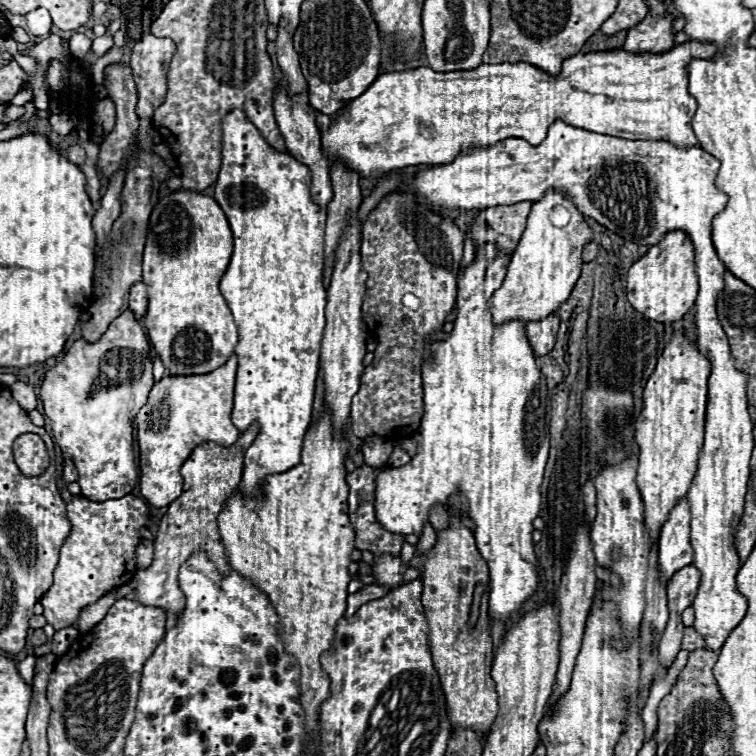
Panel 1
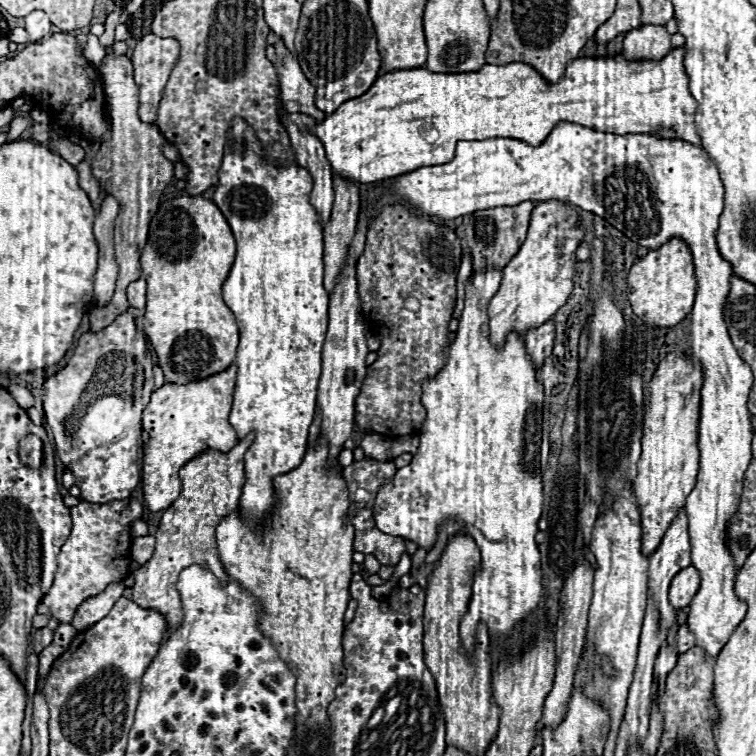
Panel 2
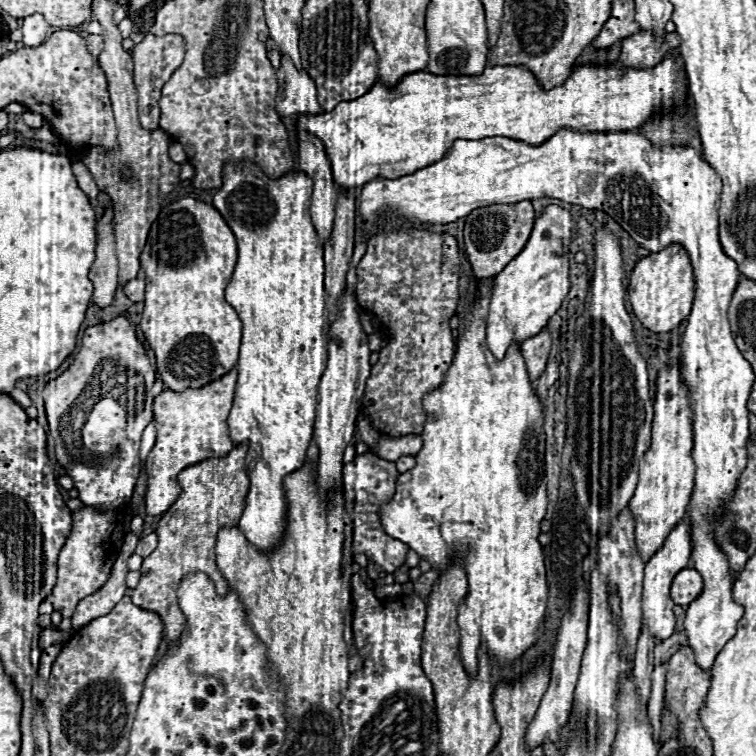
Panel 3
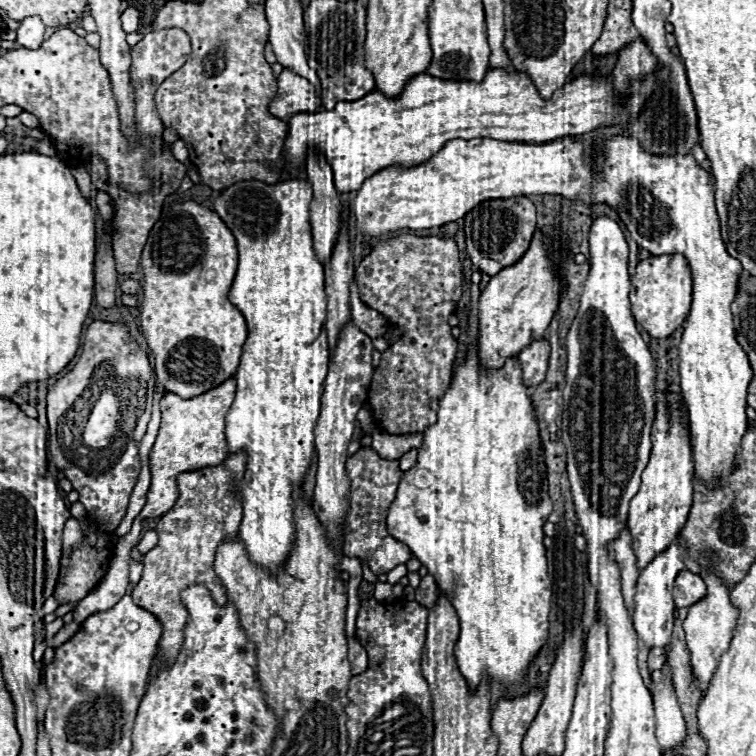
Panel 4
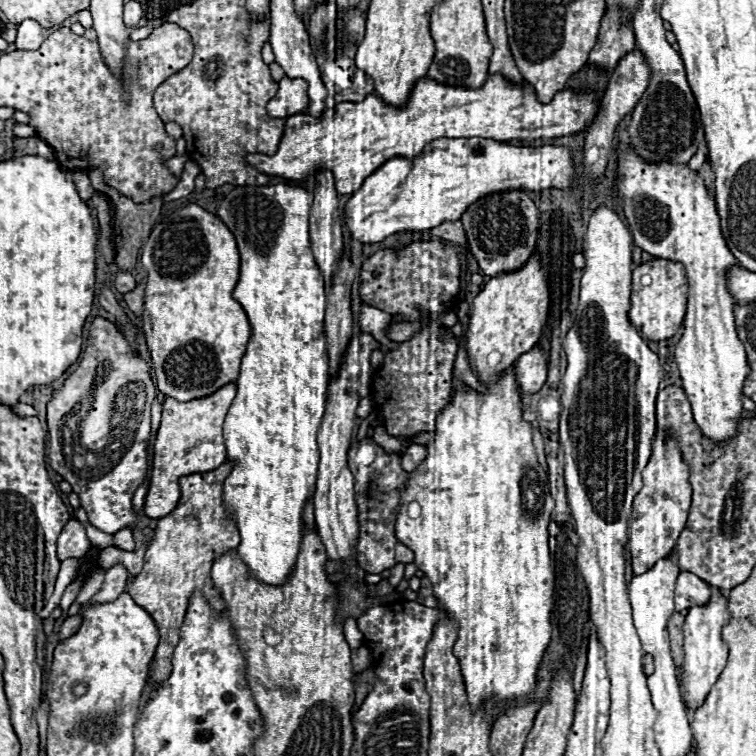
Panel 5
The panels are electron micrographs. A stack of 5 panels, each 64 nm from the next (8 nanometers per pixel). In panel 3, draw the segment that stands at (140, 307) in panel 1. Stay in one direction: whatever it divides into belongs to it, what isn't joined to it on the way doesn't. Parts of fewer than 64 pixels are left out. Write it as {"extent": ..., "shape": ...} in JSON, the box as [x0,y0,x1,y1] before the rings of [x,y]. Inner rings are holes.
{"extent":[124,280,144,302],"shape":[[[130,280],[126,286],[124,286],[124,294],[132,300],[132,302],[140,302],[144,300],[144,280]]]}

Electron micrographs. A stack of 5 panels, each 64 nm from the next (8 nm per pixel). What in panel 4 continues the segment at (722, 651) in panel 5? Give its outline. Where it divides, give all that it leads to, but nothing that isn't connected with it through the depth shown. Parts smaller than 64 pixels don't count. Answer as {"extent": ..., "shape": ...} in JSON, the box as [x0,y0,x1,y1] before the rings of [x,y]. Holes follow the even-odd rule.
{"extent":[684,574,738,692],"shape":[[[714,574],[704,576],[704,582],[708,586],[708,596],[702,598],[700,602],[692,604],[688,608],[688,616],[684,620],[686,644],[690,650],[690,666],[692,666],[692,674],[694,674],[694,684],[700,692],[704,692],[710,686],[716,666],[720,664],[724,650],[728,650],[730,638],[734,634],[736,618],[738,618],[738,610],[730,604],[730,588],[726,588],[720,582],[720,578],[716,578]]]}

